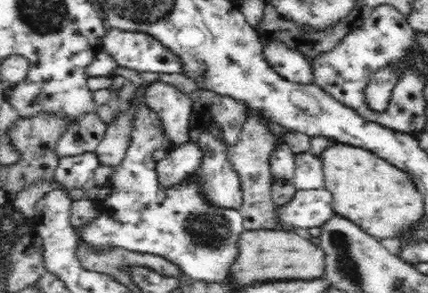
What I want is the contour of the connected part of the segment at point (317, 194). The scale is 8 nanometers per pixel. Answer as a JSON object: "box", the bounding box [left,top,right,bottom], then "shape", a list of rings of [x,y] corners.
{"box":[276,189,334,230],"shape":[[[321,189],[296,190],[294,196],[284,204],[276,205],[276,227],[279,230],[320,227],[334,213],[332,196]]]}

